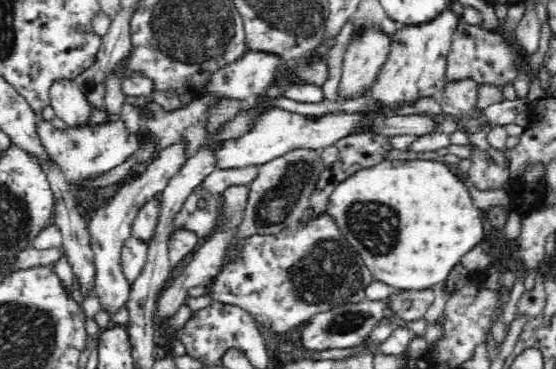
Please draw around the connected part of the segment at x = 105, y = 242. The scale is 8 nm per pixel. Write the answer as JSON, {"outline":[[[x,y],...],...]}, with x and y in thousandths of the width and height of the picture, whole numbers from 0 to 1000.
{"outline":[[[327,360],[320,377],[313,377],[299,398],[288,398],[255,480],[221,493],[210,515],[209,534],[189,558],[173,566],[158,588],[165,634],[165,669],[171,686],[169,770],[180,802],[182,832],[194,837],[198,851],[225,827],[230,794],[236,786],[230,780],[230,762],[223,756],[223,743],[216,734],[216,691],[225,653],[237,645],[237,593],[241,593],[248,566],[270,542],[277,526],[293,520],[306,485],[331,453],[338,428],[345,420],[342,390],[340,371]]]}

